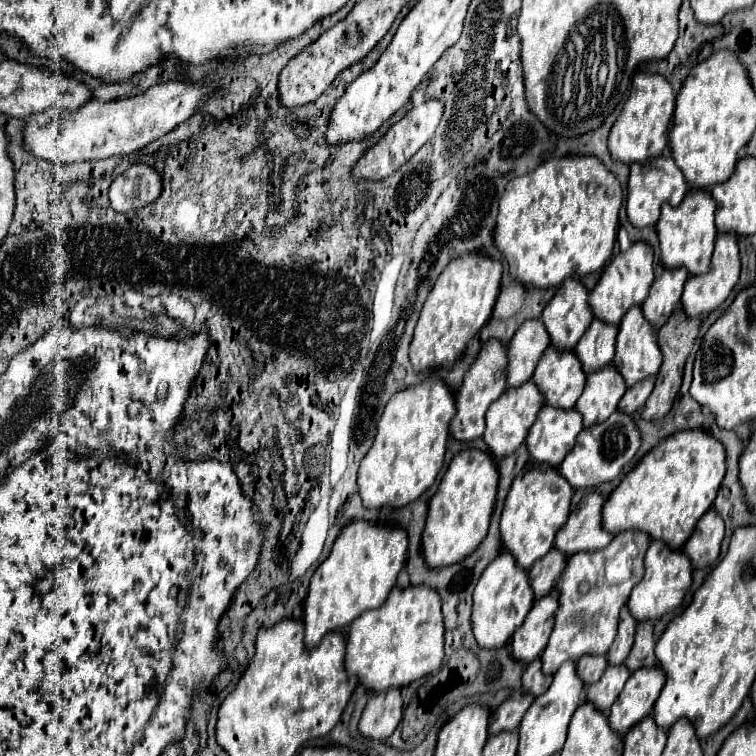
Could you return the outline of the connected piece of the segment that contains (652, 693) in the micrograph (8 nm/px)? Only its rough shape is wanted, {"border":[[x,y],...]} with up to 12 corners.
{"border":[[660,667],[634,671],[610,709],[620,735],[652,711],[664,685]]}

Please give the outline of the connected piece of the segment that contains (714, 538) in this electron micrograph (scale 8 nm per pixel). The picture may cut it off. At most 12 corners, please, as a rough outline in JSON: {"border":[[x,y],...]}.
{"border":[[710,509],[684,551],[694,567],[712,565],[724,539],[722,517]]}

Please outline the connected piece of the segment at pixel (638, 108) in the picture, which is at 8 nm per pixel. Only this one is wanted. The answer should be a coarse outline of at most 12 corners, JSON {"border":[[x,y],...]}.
{"border":[[638,73],[608,137],[612,157],[646,163],[668,145],[676,93]]}

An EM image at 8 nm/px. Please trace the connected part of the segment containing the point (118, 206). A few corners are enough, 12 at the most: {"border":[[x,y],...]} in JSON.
{"border":[[132,165],[110,185],[116,213],[142,209],[160,195],[152,167]]}

